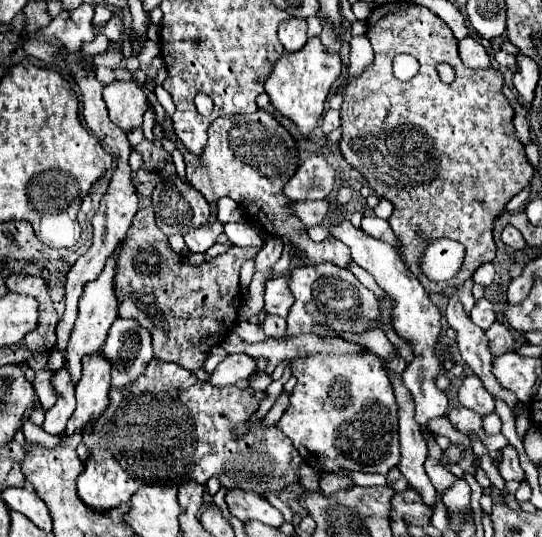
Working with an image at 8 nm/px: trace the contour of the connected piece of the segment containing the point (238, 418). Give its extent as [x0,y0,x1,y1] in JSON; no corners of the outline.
[77,358,301,512]

